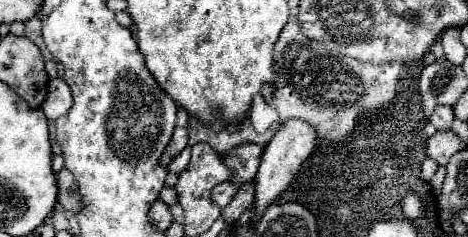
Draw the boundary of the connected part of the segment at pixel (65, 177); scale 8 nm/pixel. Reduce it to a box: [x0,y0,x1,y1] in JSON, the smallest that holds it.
[57,168,81,212]

